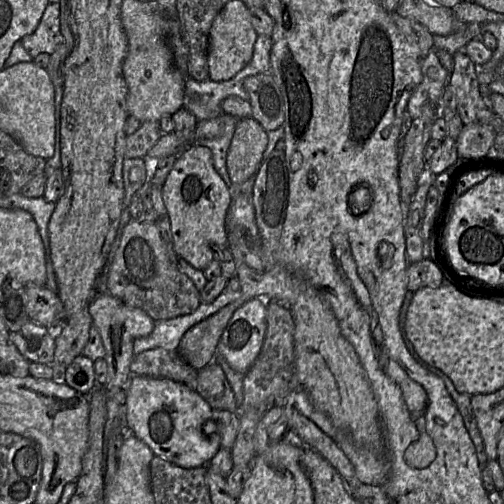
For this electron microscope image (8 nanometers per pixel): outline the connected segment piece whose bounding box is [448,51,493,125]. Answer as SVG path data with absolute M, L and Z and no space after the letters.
M457 51L453 55L453 62L448 84L455 93L457 110L463 125L489 122L490 118L493 118L493 112L482 99L477 80L477 66L464 51Z

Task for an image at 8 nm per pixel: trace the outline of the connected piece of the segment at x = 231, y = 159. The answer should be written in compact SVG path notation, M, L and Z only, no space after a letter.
M252 117L240 119L228 154L227 169L233 185L241 186L257 172L264 160L268 134Z

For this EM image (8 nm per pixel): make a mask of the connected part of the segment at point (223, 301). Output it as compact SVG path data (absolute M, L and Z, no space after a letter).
M241 291L222 292L213 302L200 304L191 314L169 320L155 321L154 329L150 335L135 340L133 345L134 356L154 348L177 351L182 337L191 327L215 314L226 305L238 300L240 297Z

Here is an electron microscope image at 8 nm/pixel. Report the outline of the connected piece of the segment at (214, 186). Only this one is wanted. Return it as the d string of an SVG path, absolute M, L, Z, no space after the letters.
M194 145L182 151L163 184L162 197L170 218L177 256L203 271L214 260L213 247L219 250L228 249L225 219L232 201L227 185L214 168L212 152L208 147Z

